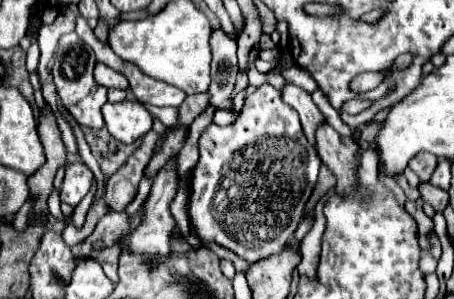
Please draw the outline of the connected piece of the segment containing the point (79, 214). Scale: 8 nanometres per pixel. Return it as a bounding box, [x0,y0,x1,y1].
[72,179,96,224]

